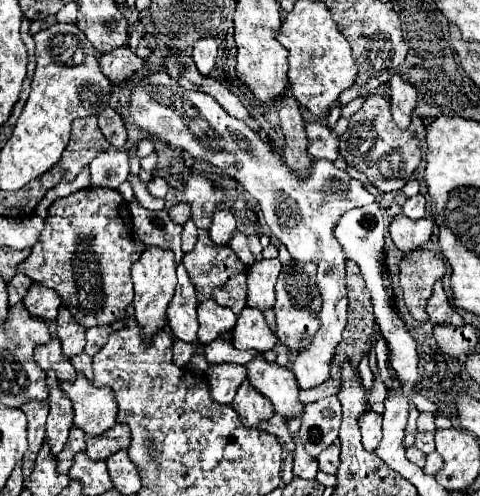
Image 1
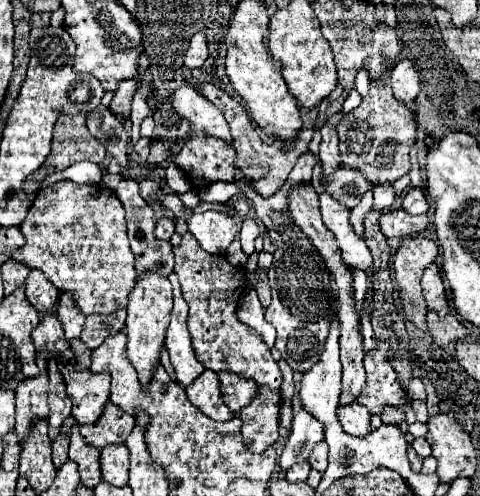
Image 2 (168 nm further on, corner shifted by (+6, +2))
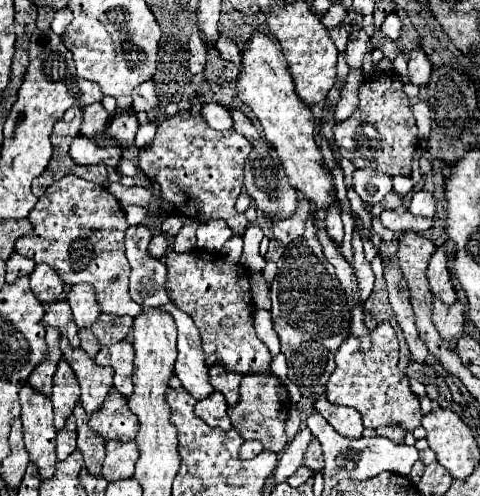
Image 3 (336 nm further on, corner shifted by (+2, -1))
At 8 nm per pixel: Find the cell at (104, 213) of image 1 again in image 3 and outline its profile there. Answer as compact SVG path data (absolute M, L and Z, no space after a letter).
M66 175L46 189L28 219L34 231L16 241L16 251L20 255L34 263L54 267L66 285L92 285L102 313L130 317L140 313L142 307L134 303L128 293L130 265L124 255L124 231L128 229L128 221L122 205L106 187L76 175Z

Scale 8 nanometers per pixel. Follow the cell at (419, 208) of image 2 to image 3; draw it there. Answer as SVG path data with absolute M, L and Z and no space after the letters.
M428 191L414 193L408 211L414 213L414 215L422 215L422 217L434 217L434 213L436 213L436 209L434 209L434 197Z

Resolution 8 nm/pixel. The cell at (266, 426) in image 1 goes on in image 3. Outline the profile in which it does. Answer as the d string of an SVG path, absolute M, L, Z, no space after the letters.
M244 375L240 385L240 401L236 407L230 407L228 415L232 421L232 427L244 437L244 439L258 439L264 449L280 453L288 437L284 433L284 425L290 411L290 399L286 393L286 387L282 381L274 375Z

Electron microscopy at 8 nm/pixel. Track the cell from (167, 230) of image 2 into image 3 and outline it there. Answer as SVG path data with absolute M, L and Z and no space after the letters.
M160 233L160 235L154 235L152 237L152 241L150 241L150 253L152 255L156 255L156 257L164 257L164 253L168 251L168 237L164 235L164 233Z

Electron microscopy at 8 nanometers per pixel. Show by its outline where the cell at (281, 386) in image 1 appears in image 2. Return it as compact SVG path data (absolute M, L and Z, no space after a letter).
M188 232L182 236L182 242L172 248L174 252L174 272L180 280L184 300L190 306L188 330L192 336L192 346L198 362L212 372L226 370L238 376L254 380L258 386L270 386L278 390L282 384L282 374L276 360L270 354L270 348L264 340L248 326L236 318L238 296L248 288L246 270L232 266L224 254L208 254L200 248L196 238Z

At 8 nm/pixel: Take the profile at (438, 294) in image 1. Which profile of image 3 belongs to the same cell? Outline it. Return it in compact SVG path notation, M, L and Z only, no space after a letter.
M438 247L434 251L426 275L428 275L428 281L430 281L432 295L440 297L442 303L452 305L456 301L456 293L454 293L454 287L452 287L452 281L450 281L450 273L448 273L448 267L446 267L446 251L444 249Z

